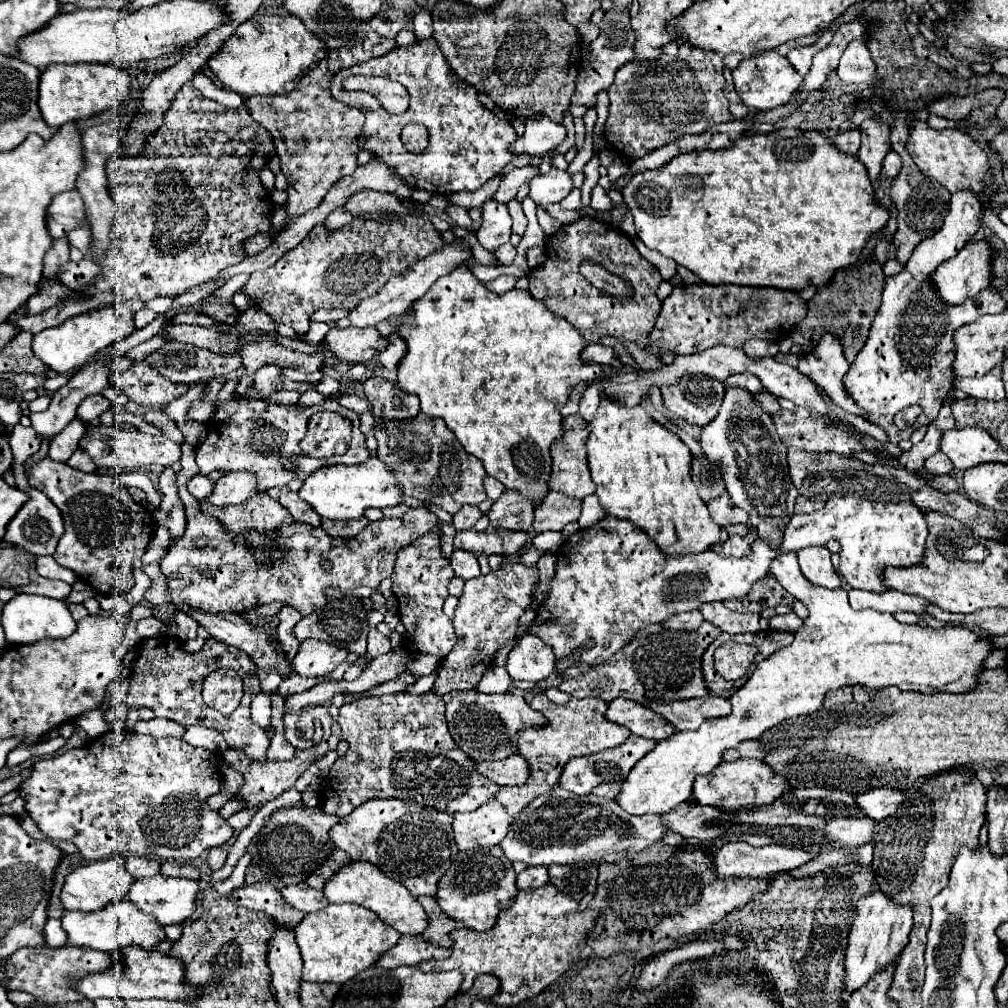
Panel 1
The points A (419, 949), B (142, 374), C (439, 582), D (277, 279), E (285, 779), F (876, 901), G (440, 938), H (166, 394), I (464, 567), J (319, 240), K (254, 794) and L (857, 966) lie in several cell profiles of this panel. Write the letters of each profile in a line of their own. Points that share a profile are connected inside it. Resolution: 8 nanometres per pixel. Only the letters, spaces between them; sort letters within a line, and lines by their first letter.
A
B H
C
D J
E K
F L
G
I

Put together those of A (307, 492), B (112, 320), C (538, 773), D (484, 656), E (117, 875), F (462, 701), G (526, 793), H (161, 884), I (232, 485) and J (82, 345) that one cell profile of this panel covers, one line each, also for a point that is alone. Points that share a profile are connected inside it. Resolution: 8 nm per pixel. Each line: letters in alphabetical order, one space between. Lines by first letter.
A
B J
C G
D
E
F
H
I

